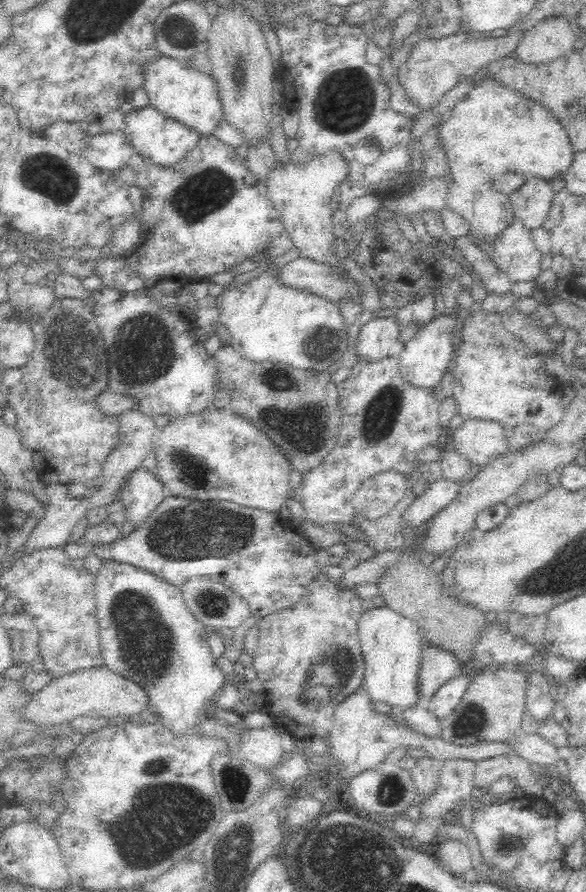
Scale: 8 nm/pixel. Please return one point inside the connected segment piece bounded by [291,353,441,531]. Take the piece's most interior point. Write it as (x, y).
(385, 423)

